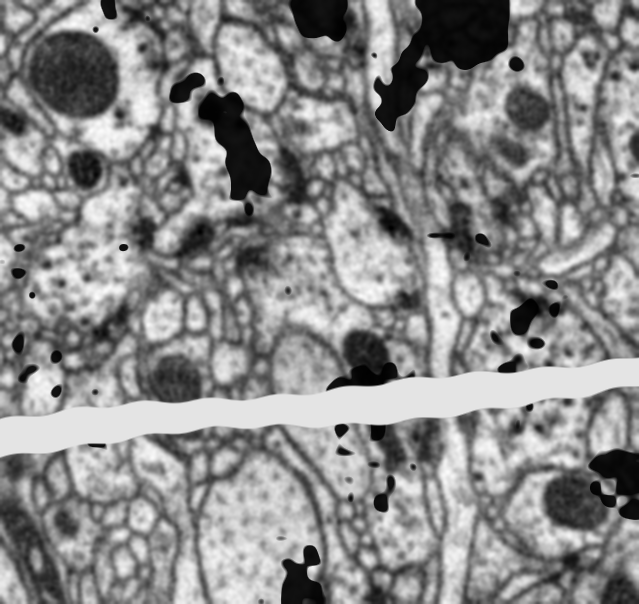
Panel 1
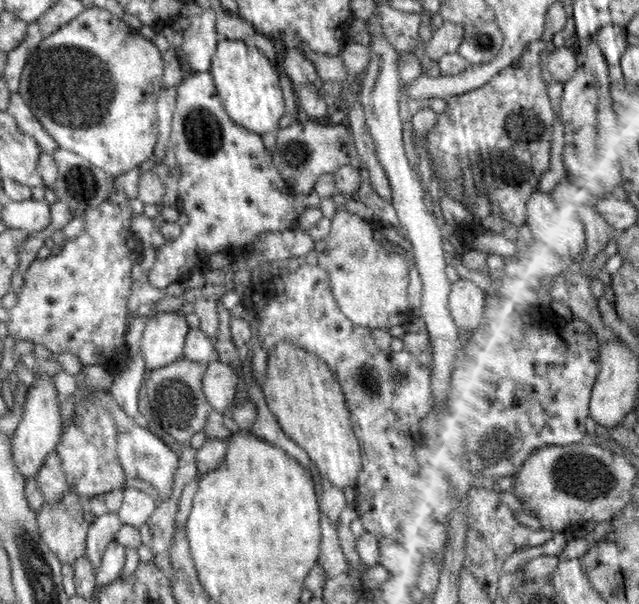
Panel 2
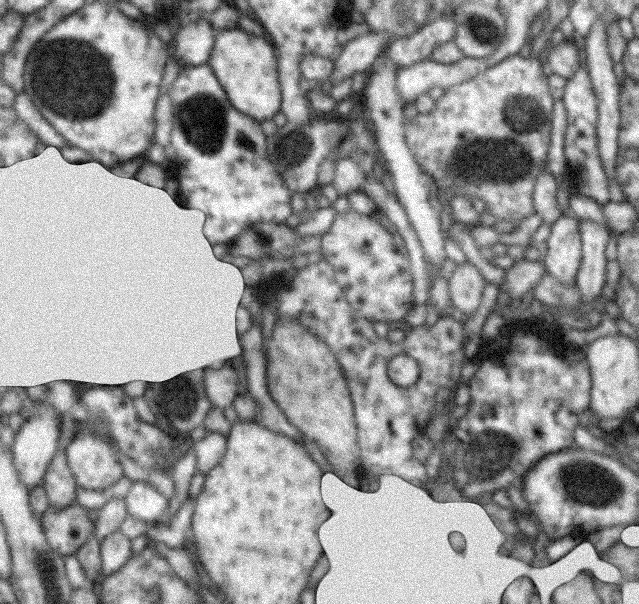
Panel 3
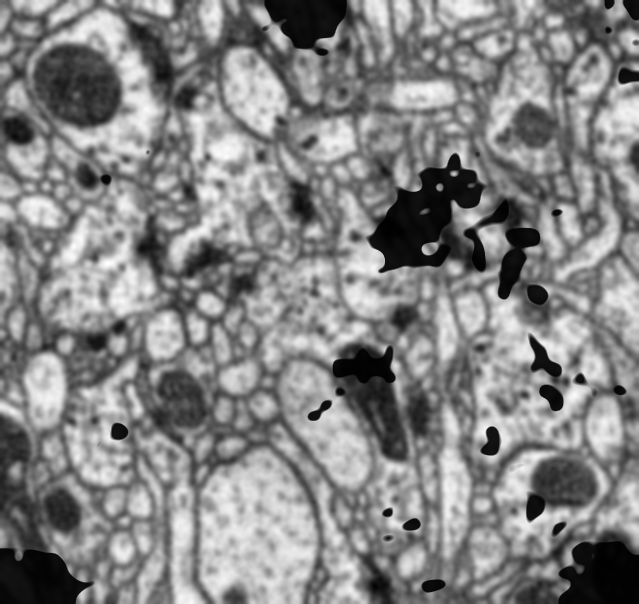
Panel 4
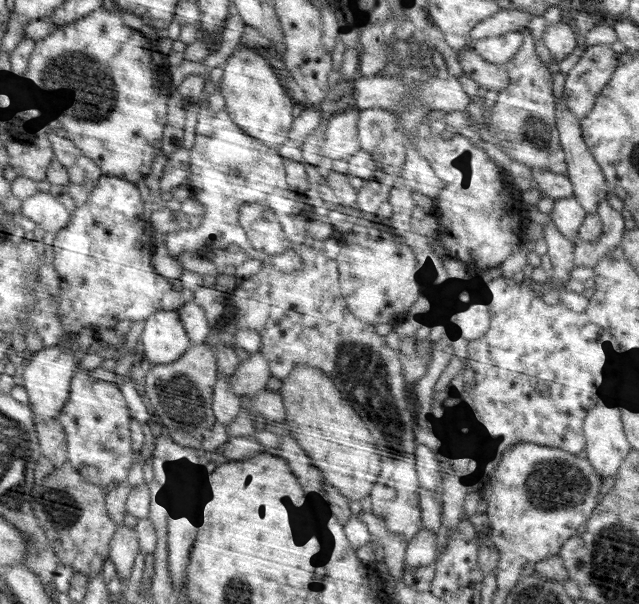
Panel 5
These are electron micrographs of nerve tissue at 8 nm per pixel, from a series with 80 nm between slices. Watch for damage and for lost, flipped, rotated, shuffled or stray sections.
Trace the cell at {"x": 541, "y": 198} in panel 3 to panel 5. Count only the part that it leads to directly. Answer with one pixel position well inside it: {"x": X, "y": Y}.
{"x": 560, "y": 252}

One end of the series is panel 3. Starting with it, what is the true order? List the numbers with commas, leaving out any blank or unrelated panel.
3, 2, 1, 4, 5

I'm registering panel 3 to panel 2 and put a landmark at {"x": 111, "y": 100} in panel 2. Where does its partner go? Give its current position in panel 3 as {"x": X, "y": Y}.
{"x": 113, "y": 94}

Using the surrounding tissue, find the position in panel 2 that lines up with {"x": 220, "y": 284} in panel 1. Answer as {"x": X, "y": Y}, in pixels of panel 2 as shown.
{"x": 220, "y": 313}

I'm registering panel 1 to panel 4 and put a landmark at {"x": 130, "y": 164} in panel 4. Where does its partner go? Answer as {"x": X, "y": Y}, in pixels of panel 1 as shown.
{"x": 128, "y": 151}

